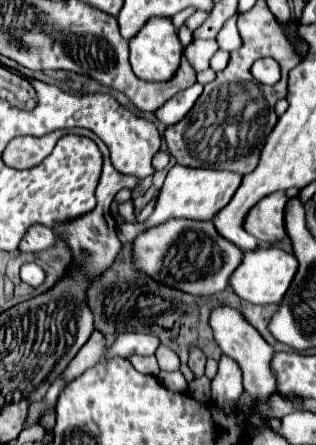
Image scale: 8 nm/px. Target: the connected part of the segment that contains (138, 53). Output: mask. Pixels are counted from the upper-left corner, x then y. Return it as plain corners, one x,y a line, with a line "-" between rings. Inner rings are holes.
152,16
140,32
130,40
130,62
132,70
140,80
148,82
166,82
176,74
176,68
180,66
180,56
182,56
182,44
178,40
178,32
172,24
170,18
160,18

